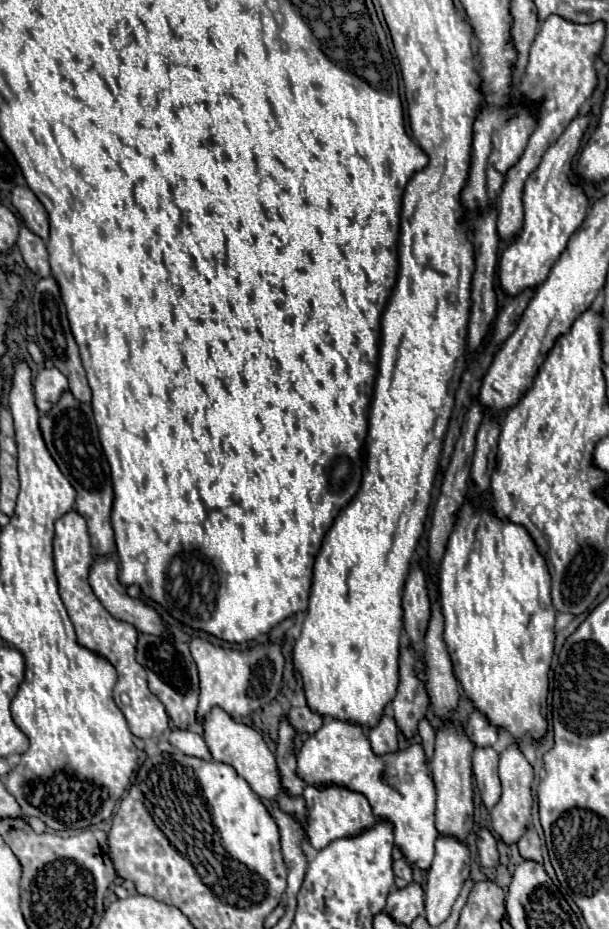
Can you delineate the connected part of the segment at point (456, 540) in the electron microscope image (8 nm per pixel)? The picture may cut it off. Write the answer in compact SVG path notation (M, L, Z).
M484 500L480 510L474 510L470 506L470 502L464 502L464 506L458 512L454 532L452 532L452 536L448 540L446 554L444 554L442 564L440 564L440 602L442 602L442 614L444 614L444 642L448 646L448 654L450 654L452 666L454 666L456 680L460 682L460 686L462 686L464 694L468 696L468 700L472 702L472 706L480 714L484 714L492 726L510 732L514 742L520 744L522 740L530 738L530 742L534 746L540 744L542 738L548 732L546 696L548 696L550 660L552 660L552 654L554 654L554 616L556 616L556 610L554 610L552 600L550 600L550 574L548 574L548 568L546 568L546 562L544 562L542 554L538 552L536 544L530 538L530 534L522 526L516 526L516 524L502 522L502 520L494 518L490 514L490 500Z

